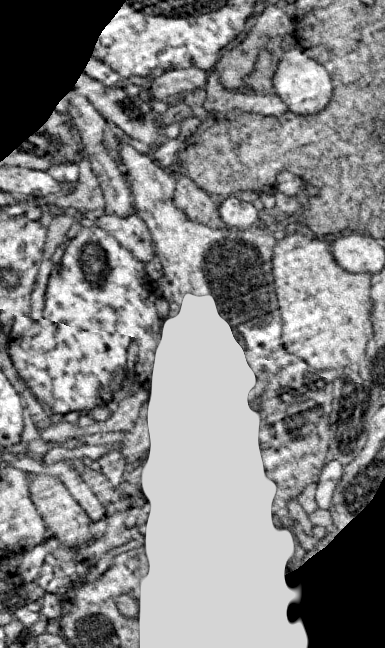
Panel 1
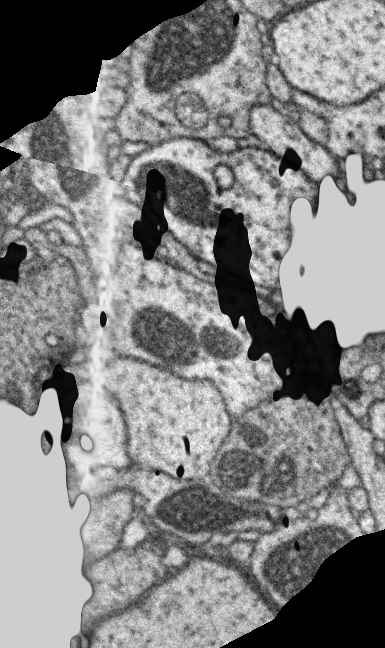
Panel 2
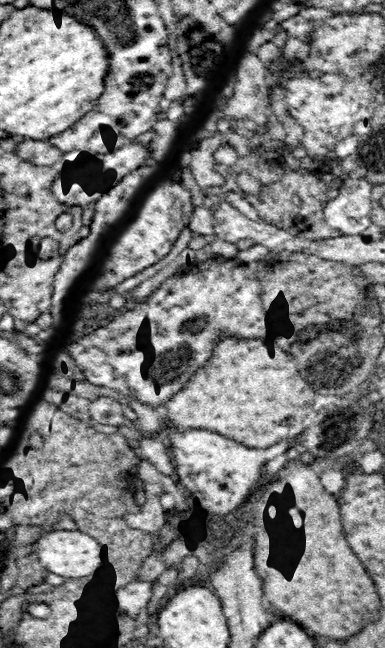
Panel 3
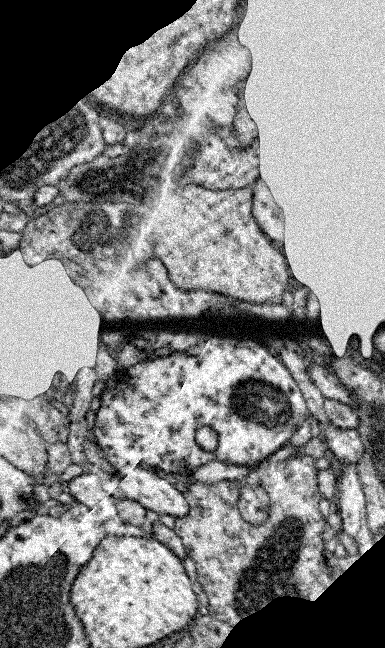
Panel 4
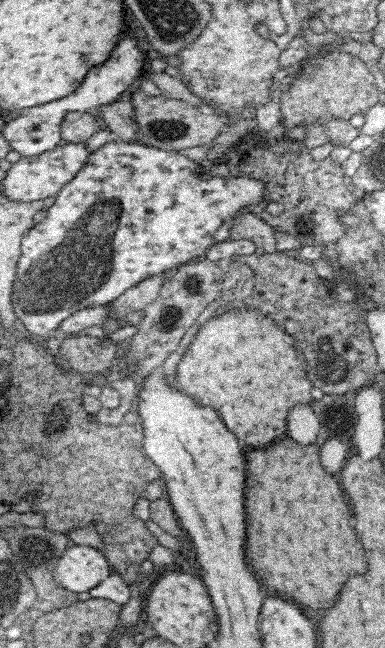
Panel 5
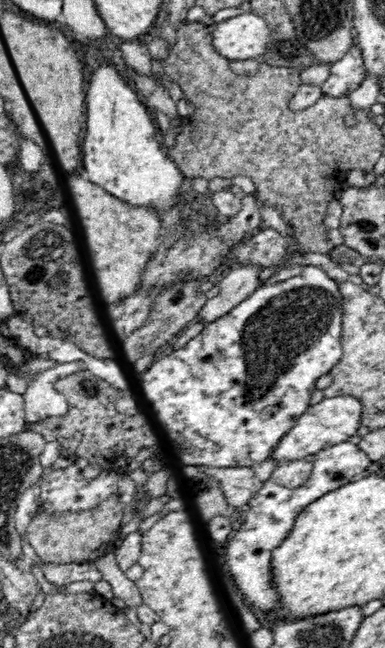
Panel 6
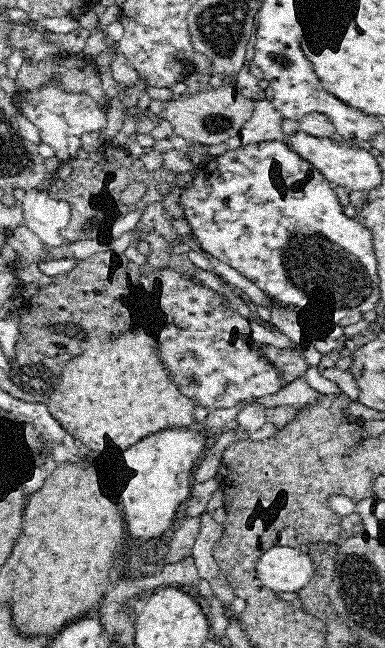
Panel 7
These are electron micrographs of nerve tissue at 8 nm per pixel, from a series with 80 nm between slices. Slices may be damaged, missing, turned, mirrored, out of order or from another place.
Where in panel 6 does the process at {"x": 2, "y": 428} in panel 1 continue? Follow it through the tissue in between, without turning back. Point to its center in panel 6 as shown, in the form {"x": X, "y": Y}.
{"x": 333, "y": 420}

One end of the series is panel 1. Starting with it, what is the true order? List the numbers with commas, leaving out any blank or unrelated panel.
1, 4, 2, 3, 7, 6, 5

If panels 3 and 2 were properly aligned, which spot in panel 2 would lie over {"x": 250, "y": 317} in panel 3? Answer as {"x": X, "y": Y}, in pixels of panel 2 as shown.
{"x": 246, "y": 384}

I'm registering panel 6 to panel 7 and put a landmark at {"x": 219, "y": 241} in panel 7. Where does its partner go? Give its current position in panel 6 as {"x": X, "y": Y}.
{"x": 176, "y": 371}

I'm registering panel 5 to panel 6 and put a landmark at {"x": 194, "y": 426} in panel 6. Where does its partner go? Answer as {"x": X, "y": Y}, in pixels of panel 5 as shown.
{"x": 167, "y": 188}

